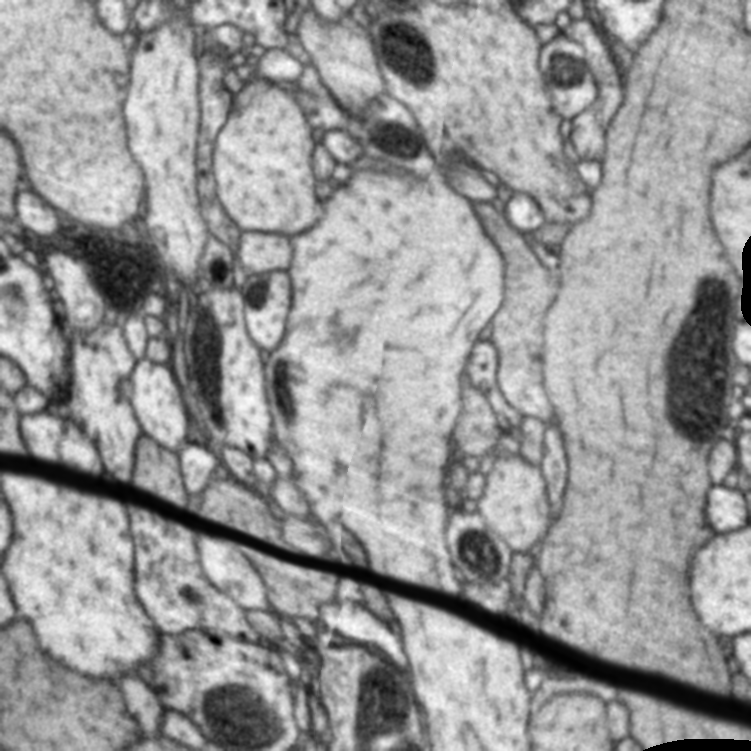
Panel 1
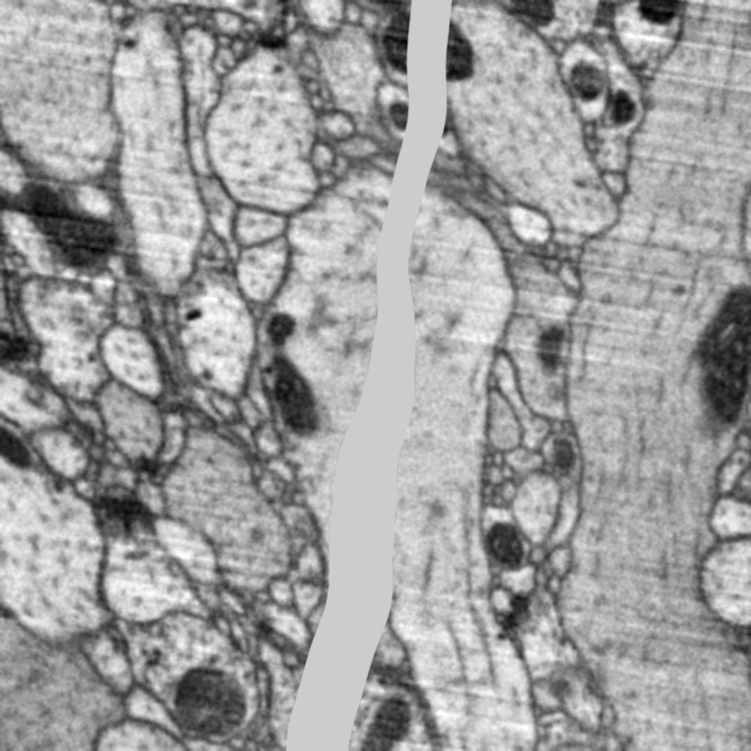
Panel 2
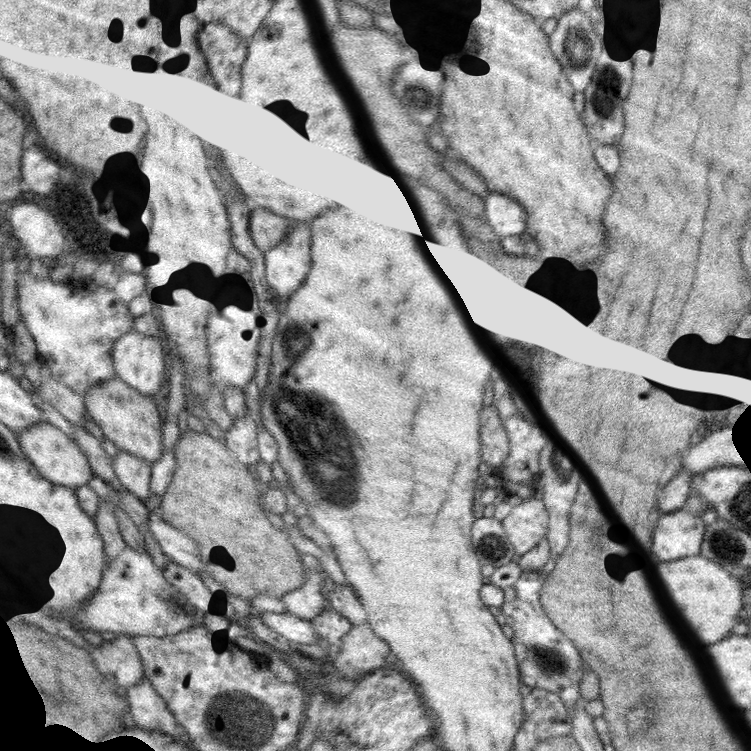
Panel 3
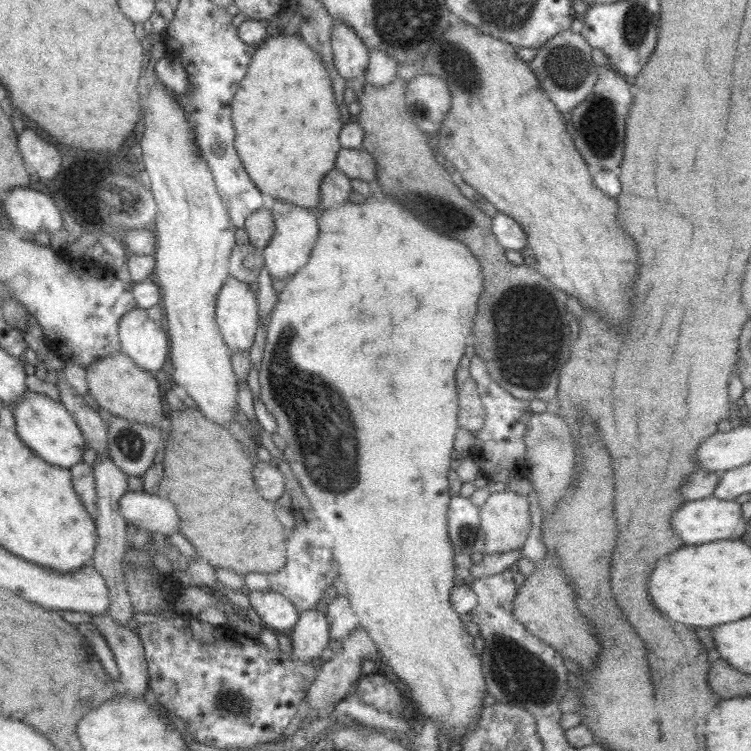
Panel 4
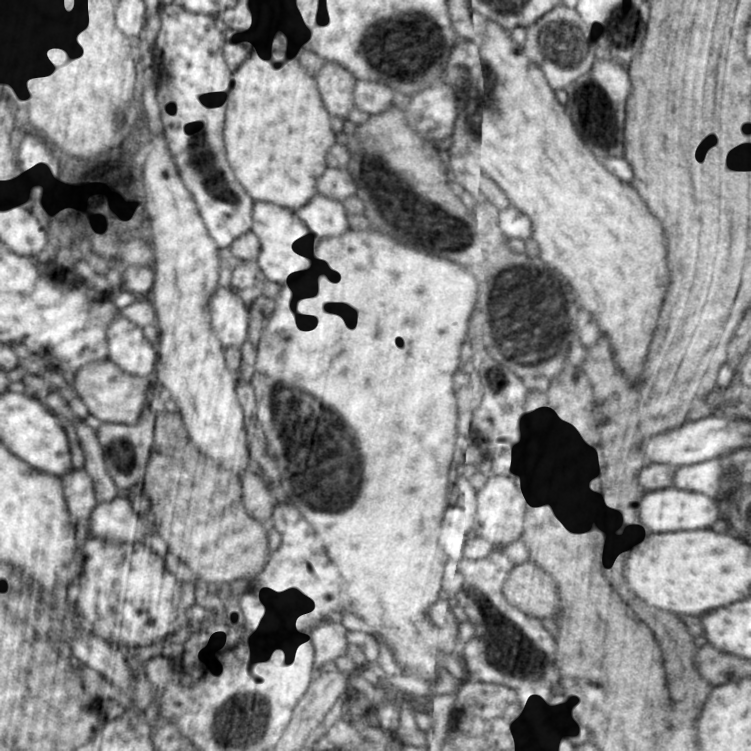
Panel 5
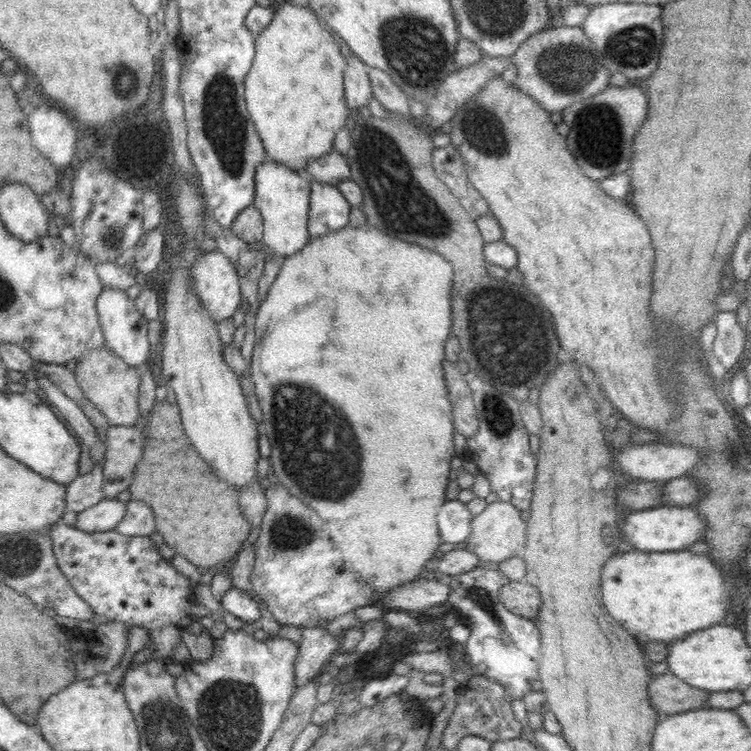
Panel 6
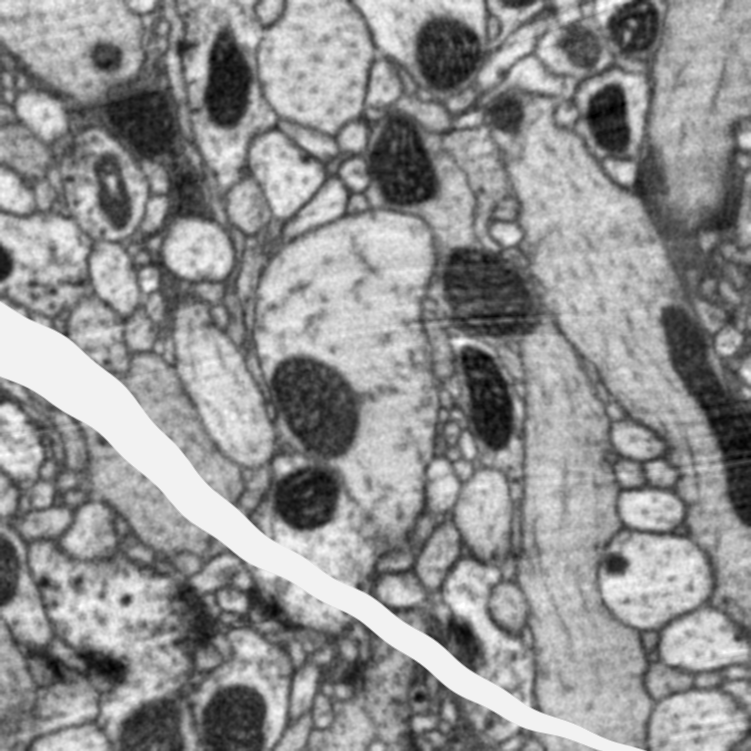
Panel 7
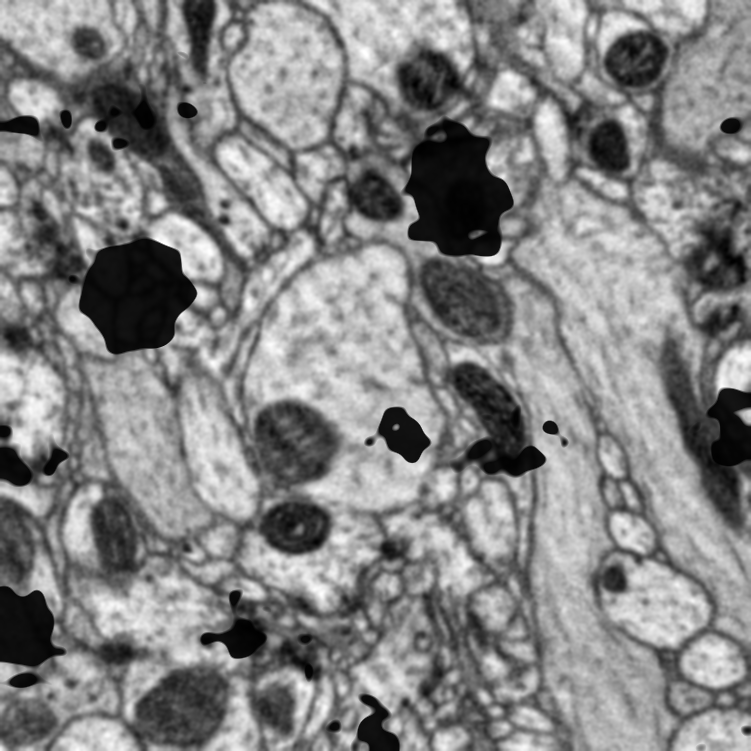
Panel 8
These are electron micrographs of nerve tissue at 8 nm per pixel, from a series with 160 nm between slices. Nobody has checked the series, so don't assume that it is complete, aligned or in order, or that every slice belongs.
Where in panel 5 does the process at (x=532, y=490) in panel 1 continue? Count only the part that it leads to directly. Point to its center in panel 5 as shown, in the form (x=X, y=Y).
(x=500, y=516)

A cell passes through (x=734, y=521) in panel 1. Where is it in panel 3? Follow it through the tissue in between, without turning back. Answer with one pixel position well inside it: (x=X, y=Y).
(x=678, y=534)

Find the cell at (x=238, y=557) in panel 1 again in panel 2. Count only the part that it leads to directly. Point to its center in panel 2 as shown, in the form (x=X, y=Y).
(x=193, y=553)

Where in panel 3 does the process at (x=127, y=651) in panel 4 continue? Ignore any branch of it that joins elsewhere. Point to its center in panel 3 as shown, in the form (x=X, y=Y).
(x=148, y=710)

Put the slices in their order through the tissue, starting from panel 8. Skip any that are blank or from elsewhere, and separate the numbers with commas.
8, 7, 6, 5, 4, 3, 2, 1

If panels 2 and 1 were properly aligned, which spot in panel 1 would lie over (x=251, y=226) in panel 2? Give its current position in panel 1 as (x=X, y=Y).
(x=255, y=249)

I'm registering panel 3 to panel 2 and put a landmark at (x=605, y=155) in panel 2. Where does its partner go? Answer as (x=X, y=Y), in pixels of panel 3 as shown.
(x=595, y=130)

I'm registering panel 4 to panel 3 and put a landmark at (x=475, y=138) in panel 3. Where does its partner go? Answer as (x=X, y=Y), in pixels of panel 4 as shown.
(x=471, y=154)

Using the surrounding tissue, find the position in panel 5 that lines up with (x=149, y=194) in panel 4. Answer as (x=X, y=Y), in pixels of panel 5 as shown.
(x=144, y=215)

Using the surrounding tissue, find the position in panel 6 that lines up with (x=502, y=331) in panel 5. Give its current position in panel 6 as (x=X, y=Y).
(x=496, y=360)

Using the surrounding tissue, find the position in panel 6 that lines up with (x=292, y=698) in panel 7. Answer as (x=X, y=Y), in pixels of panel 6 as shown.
(x=286, y=697)

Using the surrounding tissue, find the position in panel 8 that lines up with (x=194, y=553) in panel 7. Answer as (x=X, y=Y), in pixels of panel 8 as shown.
(x=207, y=551)

